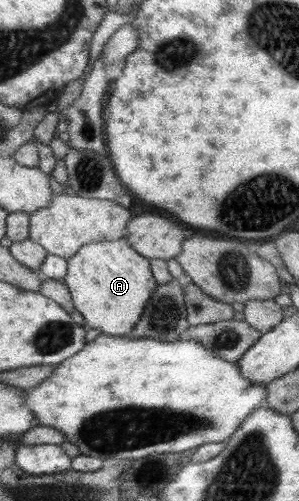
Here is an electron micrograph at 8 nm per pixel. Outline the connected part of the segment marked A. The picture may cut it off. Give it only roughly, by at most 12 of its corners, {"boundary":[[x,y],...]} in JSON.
{"boundary":[[128,239],[68,260],[86,328],[130,335],[159,281]]}

